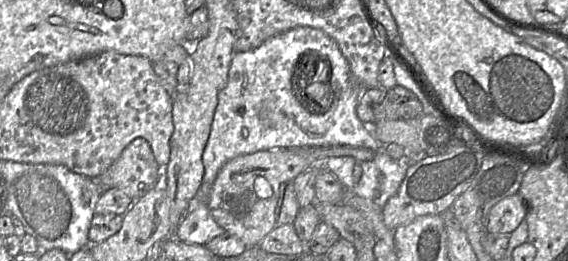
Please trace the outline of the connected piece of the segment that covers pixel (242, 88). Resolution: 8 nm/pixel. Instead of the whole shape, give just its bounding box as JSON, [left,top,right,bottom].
[172,26,409,245]

